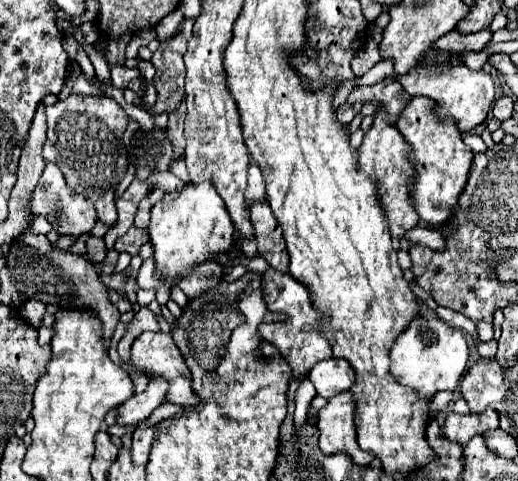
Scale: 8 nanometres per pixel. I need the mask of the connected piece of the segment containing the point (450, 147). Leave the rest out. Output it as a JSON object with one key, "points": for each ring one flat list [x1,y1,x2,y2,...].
{"points":[[413,97,395,125,413,147,413,161,417,169,413,179,415,209,429,225,443,225,457,203,461,187,465,187,473,151,463,143,463,133,457,131,457,123,453,119,437,117,437,103,433,103,433,99]]}

